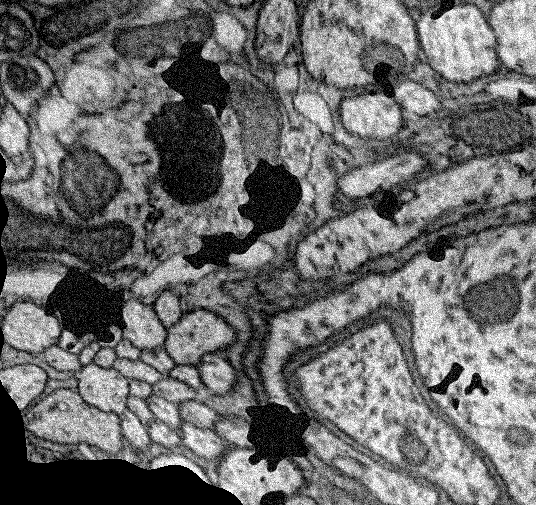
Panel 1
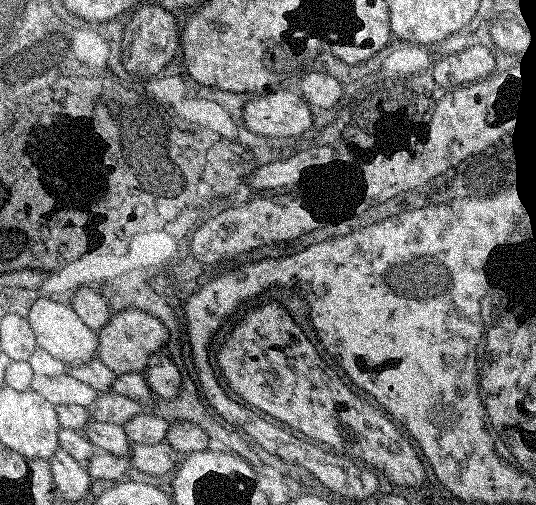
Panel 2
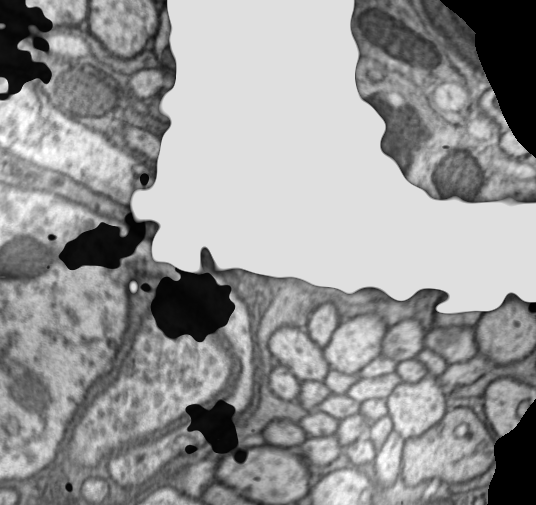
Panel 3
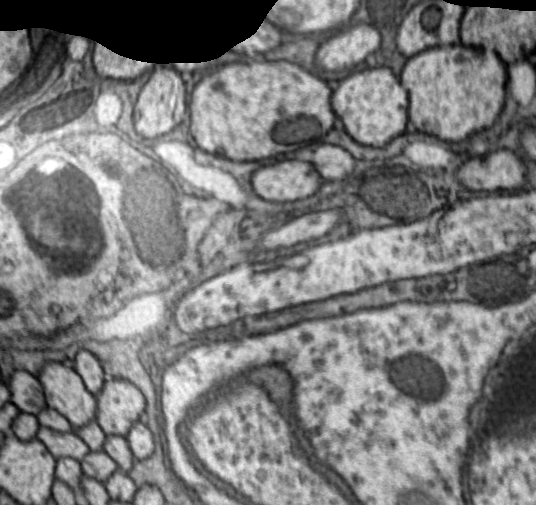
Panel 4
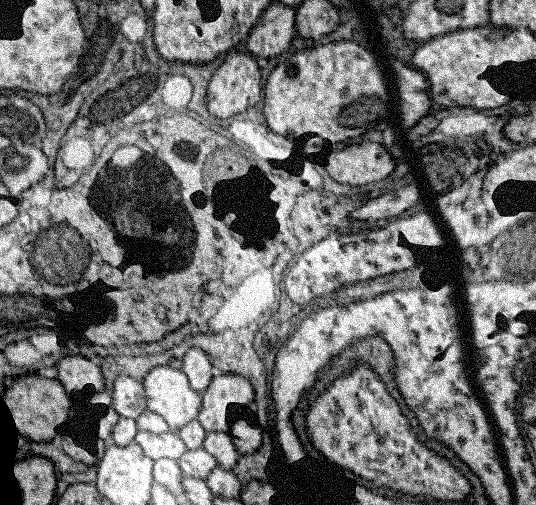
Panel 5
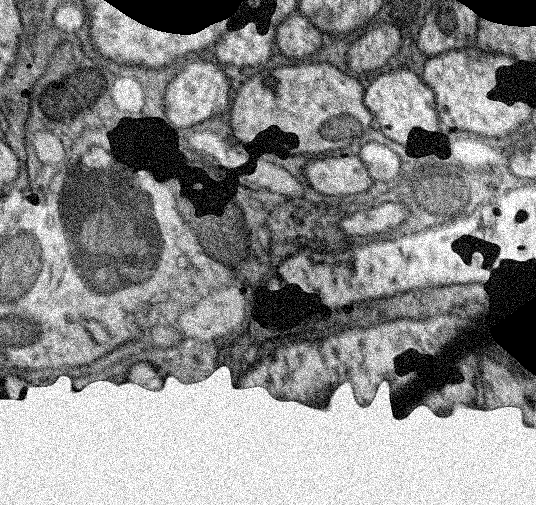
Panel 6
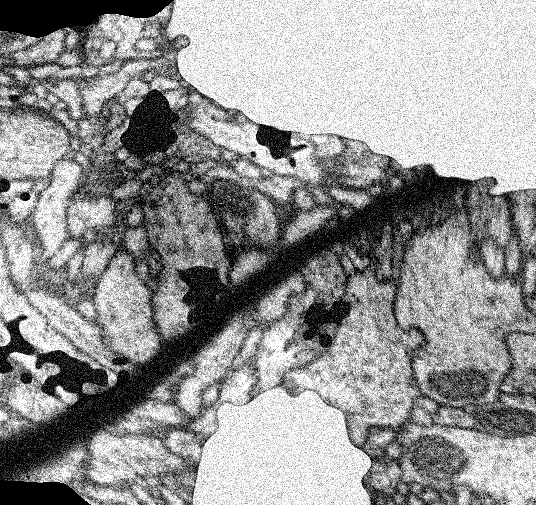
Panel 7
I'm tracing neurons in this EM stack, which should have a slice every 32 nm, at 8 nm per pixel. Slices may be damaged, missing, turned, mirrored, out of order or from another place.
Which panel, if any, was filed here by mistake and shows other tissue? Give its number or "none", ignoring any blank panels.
7

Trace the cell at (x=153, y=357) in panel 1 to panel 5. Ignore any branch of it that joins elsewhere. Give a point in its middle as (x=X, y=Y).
(x=193, y=433)

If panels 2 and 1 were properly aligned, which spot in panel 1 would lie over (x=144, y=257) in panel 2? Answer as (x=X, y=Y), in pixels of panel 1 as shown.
(x=238, y=262)

